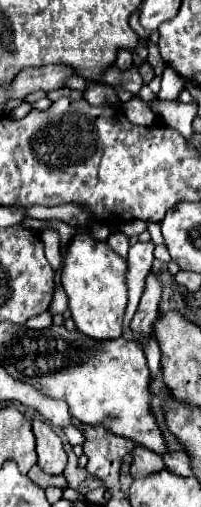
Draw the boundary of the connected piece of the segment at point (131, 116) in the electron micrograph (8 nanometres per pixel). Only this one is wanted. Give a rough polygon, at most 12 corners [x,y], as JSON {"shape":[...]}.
{"shape":[[139,97],[123,103],[133,125],[153,125],[155,113]]}

